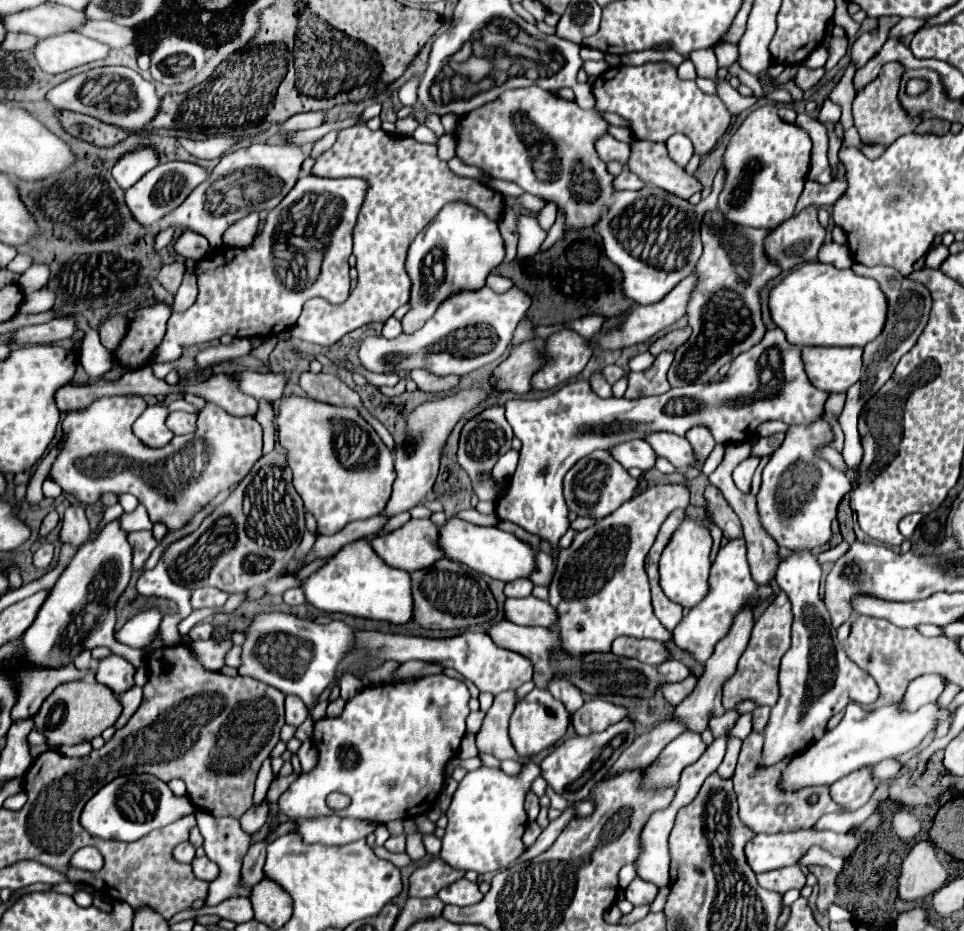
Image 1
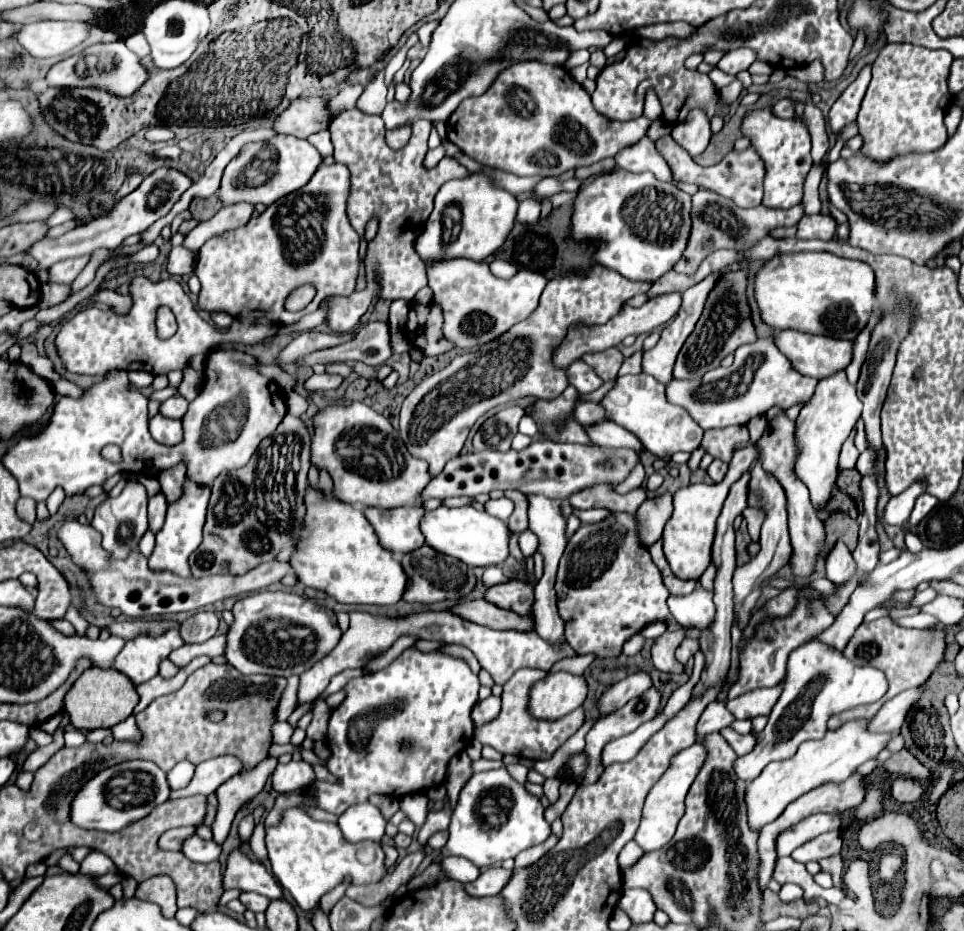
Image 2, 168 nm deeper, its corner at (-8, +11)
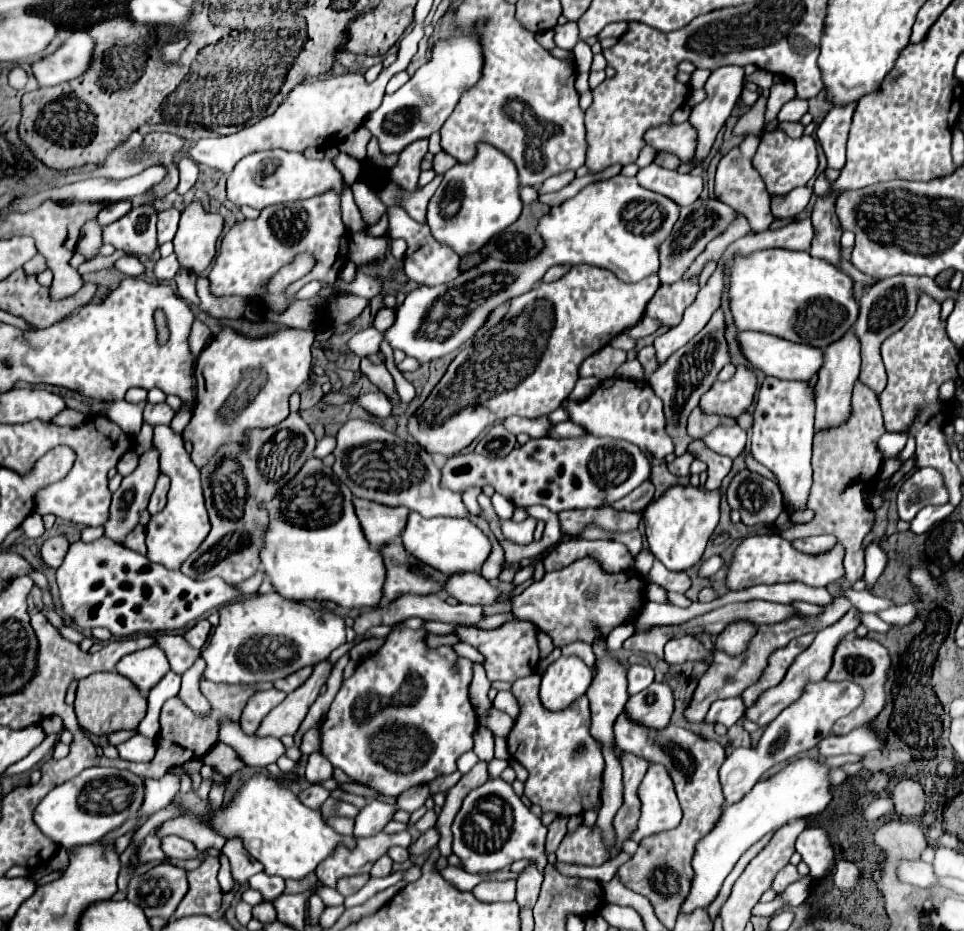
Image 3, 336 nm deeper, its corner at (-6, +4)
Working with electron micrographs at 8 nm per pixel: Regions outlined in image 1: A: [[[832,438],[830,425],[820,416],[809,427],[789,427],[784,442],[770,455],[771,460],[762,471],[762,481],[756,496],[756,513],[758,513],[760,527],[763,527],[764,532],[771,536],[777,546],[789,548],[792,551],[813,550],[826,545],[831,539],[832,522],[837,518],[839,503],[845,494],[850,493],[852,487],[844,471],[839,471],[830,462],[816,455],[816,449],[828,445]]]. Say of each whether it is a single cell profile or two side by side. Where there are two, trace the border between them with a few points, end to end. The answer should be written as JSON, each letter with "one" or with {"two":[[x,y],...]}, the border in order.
{"A":"one"}

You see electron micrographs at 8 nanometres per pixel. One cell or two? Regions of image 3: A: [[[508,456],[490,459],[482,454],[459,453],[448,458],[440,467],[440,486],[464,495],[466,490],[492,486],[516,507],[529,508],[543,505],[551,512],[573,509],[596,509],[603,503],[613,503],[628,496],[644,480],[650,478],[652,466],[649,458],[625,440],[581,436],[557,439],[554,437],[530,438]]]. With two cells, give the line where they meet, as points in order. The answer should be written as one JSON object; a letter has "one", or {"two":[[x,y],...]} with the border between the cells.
{"A":"one"}

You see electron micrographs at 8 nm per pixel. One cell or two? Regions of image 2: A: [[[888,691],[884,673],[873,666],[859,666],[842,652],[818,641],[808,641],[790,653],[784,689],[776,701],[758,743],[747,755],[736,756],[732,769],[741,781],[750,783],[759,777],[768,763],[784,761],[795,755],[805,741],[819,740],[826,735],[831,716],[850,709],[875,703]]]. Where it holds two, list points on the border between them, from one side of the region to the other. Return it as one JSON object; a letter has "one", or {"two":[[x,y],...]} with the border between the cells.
{"A":"one"}

